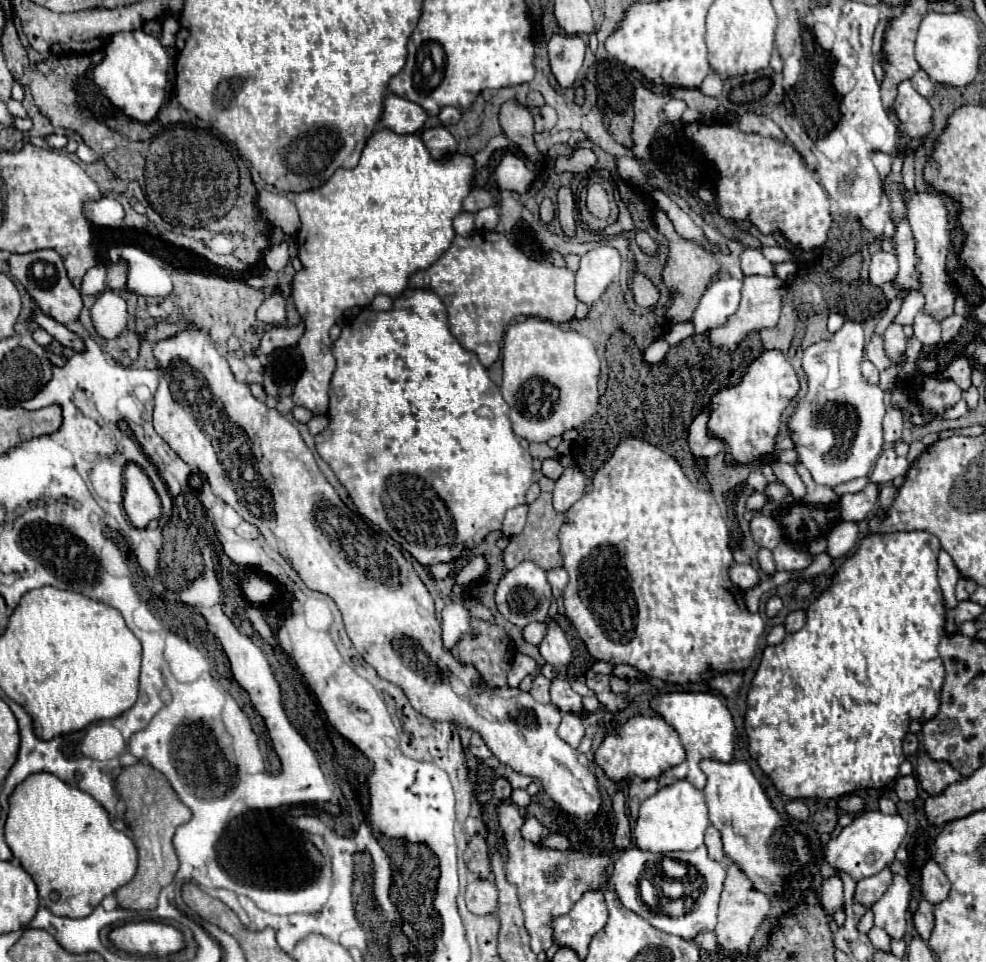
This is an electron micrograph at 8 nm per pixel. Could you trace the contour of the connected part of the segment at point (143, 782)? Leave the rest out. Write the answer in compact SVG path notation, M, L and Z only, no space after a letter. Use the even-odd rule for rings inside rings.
M143 762L121 770L121 774L117 776L117 790L121 790L121 798L125 800L124 819L139 848L139 870L127 886L115 892L115 898L119 906L127 910L155 910L159 905L161 890L173 883L180 866L172 843L175 830L181 824L189 822L191 812L177 800L163 774ZM159 804L163 804L163 808Z

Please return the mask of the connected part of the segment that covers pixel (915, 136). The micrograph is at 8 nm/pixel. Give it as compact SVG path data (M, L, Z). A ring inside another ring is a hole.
M903 80L897 86L899 94L895 100L895 112L897 118L901 120L899 130L907 132L911 136L911 144L915 144L917 140L923 140L929 132L931 132L931 106L927 102L927 98L923 98L909 80Z

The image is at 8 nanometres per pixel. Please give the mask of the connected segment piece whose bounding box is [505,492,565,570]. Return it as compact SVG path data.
M541 492L539 498L529 506L529 514L527 514L527 524L523 528L521 534L511 536L509 546L505 548L505 568L511 570L513 566L517 566L519 562L523 562L525 558L535 562L537 566L541 566L543 570L551 570L561 566L561 556L559 556L559 540L557 540L557 532L561 528L561 524L565 522L565 514L559 514L553 510L551 506L551 492Z

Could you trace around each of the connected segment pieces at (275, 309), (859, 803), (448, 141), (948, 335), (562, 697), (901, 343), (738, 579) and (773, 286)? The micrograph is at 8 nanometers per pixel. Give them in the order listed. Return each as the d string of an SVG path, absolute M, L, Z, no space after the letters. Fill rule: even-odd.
M275 292L271 298L267 298L261 304L261 308L257 310L257 318L273 326L283 324L285 322L285 298L281 298L279 292Z
M849 794L849 796L841 796L837 800L837 808L841 812L847 812L847 814L859 814L863 810L863 800L855 794Z
M435 126L429 128L421 134L425 146L431 150L431 154L435 158L439 158L445 152L453 152L455 150L455 138L451 136L451 132L445 126Z
M959 314L947 316L947 318L943 320L943 324L941 324L941 328L943 328L941 338L943 338L943 342L949 342L949 340L951 340L959 330L961 330L963 322L965 322L965 318L963 318L963 316L959 316Z
M561 678L551 680L551 702L559 706L561 712L575 712L575 714L585 712L581 704L581 696L571 690L571 684L567 680Z
M889 324L889 328L885 330L885 350L887 354L893 358L893 362L899 362L899 354L905 352L905 334L903 334L903 326L901 324Z
M733 564L729 568L729 580L741 590L749 590L759 584L759 576L749 564Z
M749 276L743 280L743 294L741 294L741 306L737 310L737 314L731 316L731 322L727 322L727 326L709 330L709 340L713 346L719 346L723 350L735 350L735 346L743 340L745 334L753 332L753 330L761 330L761 328L771 328L777 324L779 320L779 312L781 312L781 298L787 292L785 284L771 276Z

